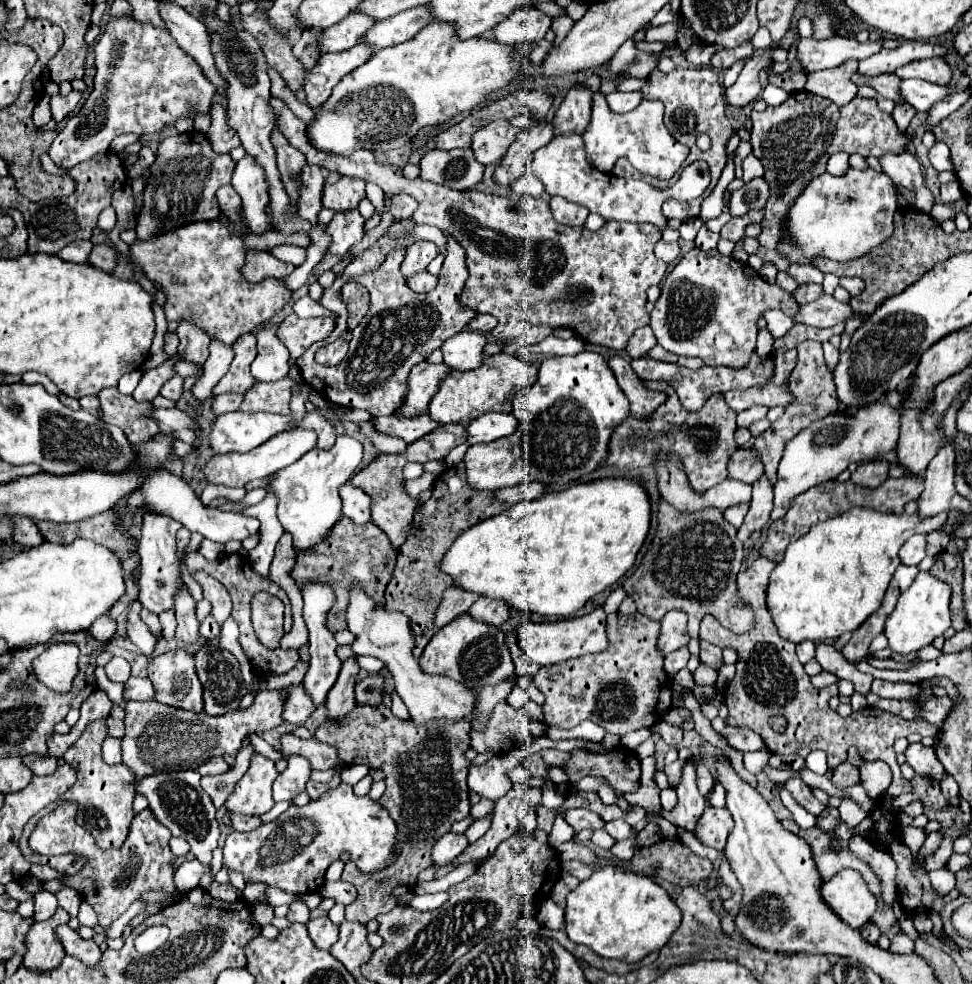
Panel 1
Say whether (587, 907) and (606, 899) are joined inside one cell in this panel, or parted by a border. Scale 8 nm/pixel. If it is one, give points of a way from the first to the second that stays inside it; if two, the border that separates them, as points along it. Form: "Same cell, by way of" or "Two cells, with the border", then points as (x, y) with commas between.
Same cell, by way of (596, 906)

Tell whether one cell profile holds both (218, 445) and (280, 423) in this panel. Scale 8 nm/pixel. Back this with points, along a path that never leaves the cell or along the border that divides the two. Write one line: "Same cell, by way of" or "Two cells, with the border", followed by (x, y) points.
Same cell, by way of (220, 447)

